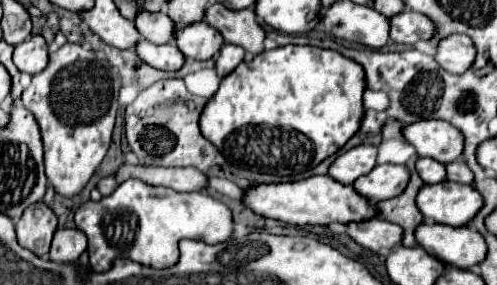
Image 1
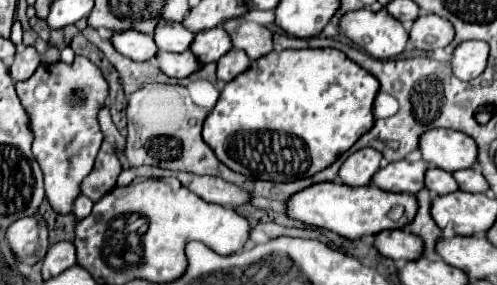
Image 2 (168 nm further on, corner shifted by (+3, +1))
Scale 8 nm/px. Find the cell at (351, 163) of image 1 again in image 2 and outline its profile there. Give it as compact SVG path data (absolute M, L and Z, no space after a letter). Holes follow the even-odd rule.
M362 148L346 158L340 168L340 180L348 186L368 186L378 168L380 152L374 148Z

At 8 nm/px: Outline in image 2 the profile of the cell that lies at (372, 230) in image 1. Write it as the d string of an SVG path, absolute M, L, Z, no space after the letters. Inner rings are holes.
M386 230L376 236L376 248L392 260L414 262L424 254L424 240L408 230Z

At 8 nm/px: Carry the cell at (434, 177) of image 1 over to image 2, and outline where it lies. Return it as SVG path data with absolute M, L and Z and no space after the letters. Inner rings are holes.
M432 168L428 170L426 174L426 188L436 192L438 196L444 196L444 194L450 194L450 192L456 192L458 190L458 184L454 180L452 174L440 170L440 168Z

